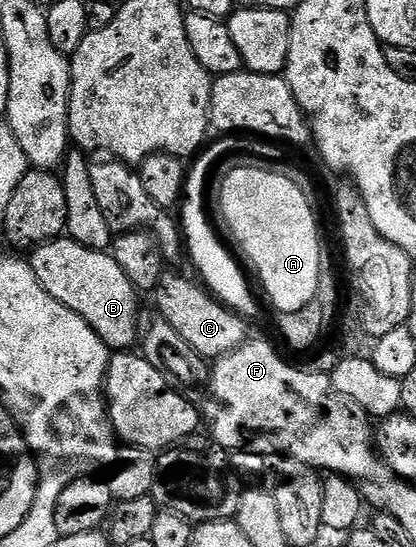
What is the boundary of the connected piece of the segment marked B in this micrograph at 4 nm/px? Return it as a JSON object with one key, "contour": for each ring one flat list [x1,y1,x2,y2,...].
{"contour":[[56,238,48,240,47,243,40,244,38,248,34,249,30,253,29,263,33,274,37,274,37,282,41,282,44,290,53,294,53,298,57,298,57,302,69,306,69,310,73,310,78,316,85,318,85,322,89,322,89,326,93,326,93,330,99,335,101,342,105,342,105,346,110,348,112,353,126,352,132,347,131,343,136,343,139,334,139,313,141,311,139,299,141,296,133,286,133,282,129,282,125,270,121,270,121,266,117,266,110,251,93,250,89,246,81,246,76,240,70,238]]}

